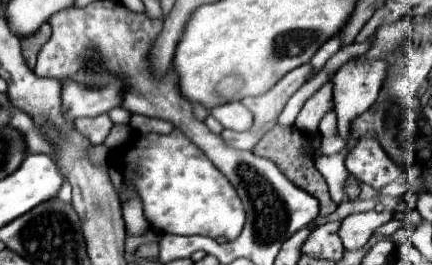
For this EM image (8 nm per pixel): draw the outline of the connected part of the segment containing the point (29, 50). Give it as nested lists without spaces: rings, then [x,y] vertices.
[[[45,23],[45,25],[35,33],[35,35],[27,35],[27,37],[21,39],[23,55],[25,55],[29,67],[35,67],[37,53],[39,53],[39,49],[49,41],[49,37],[51,37],[51,27],[49,27],[49,23]]]

